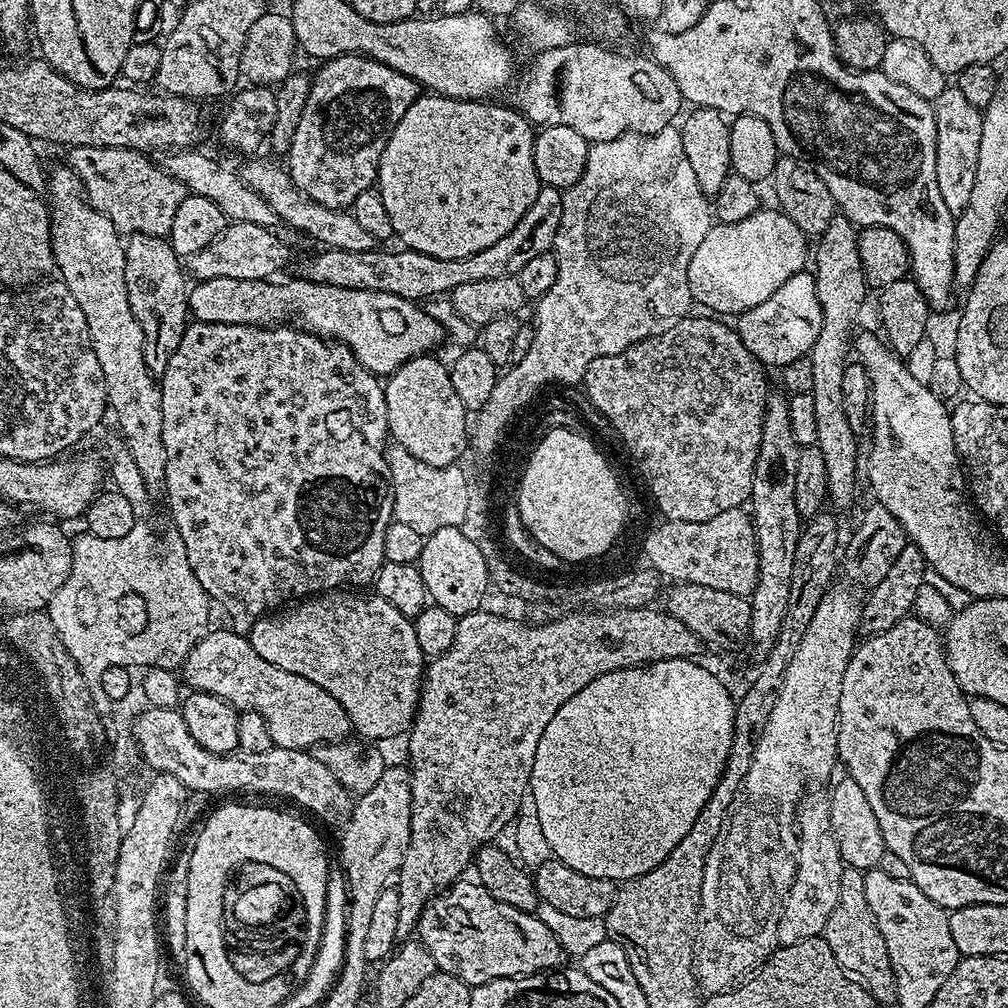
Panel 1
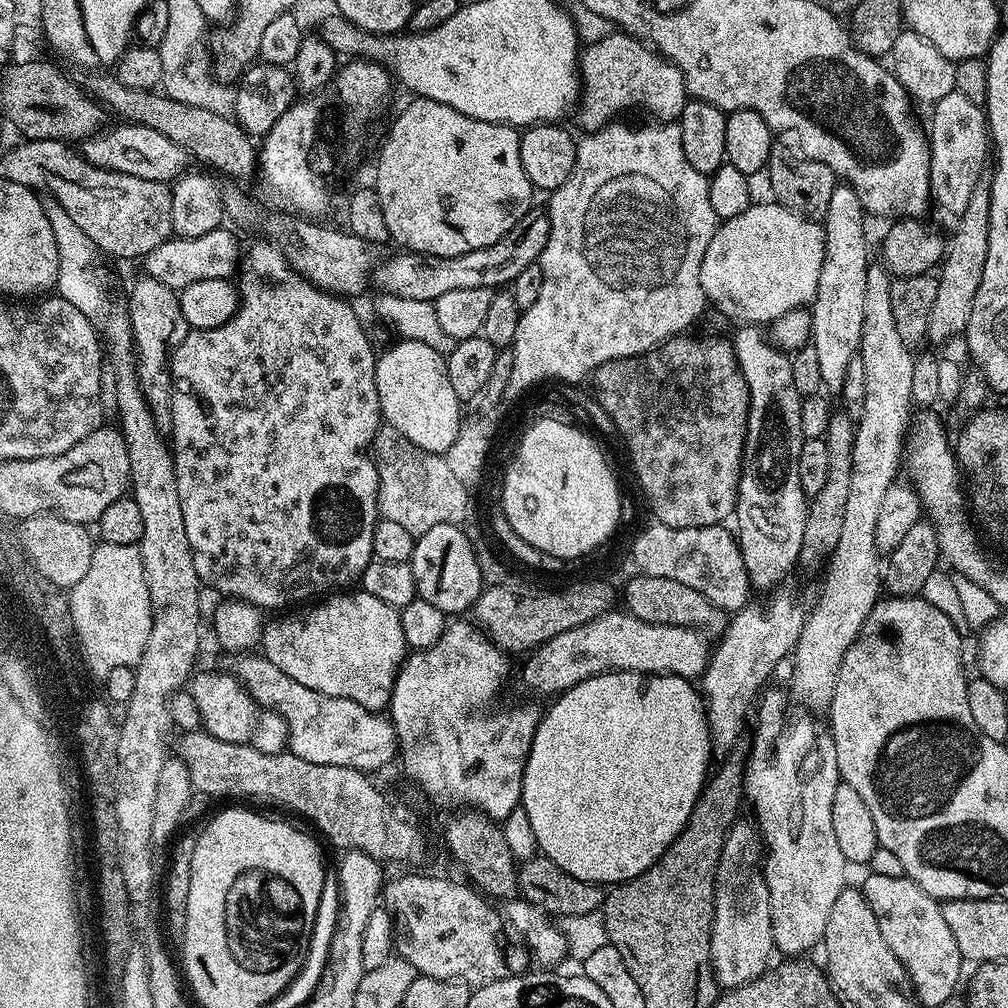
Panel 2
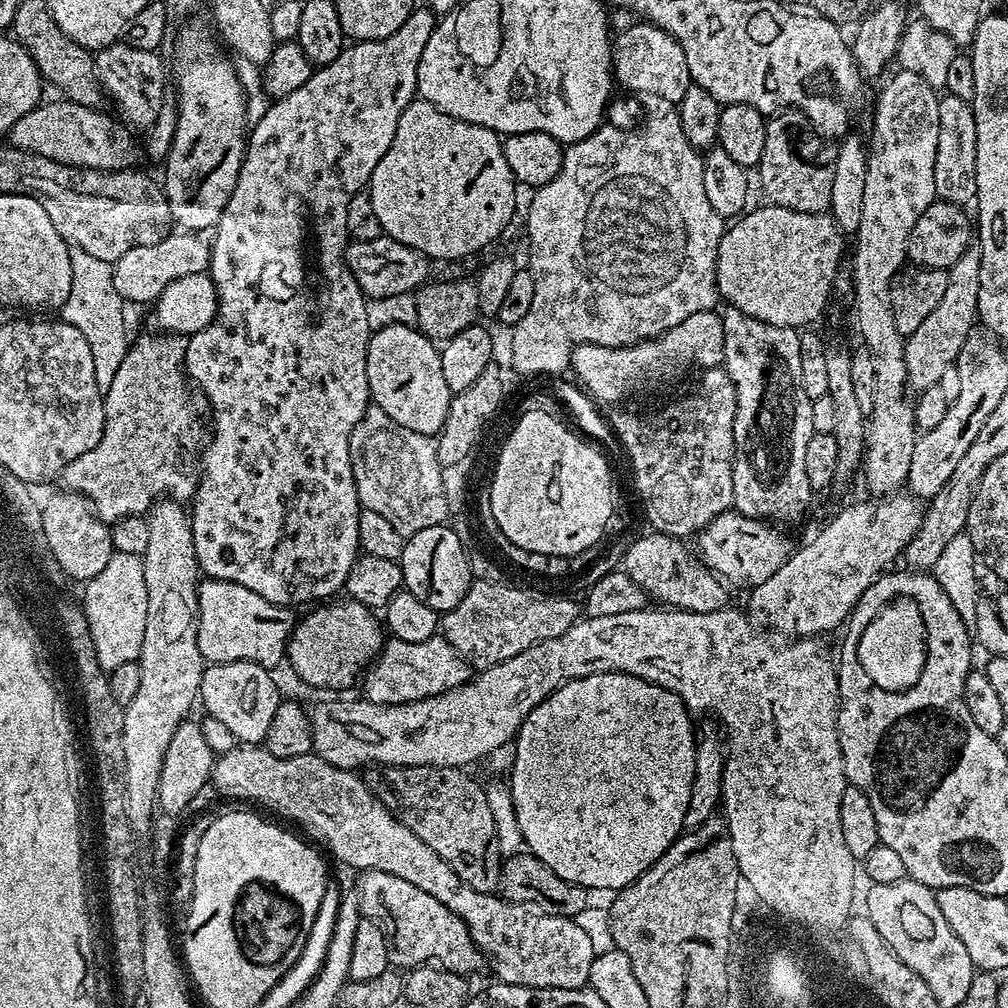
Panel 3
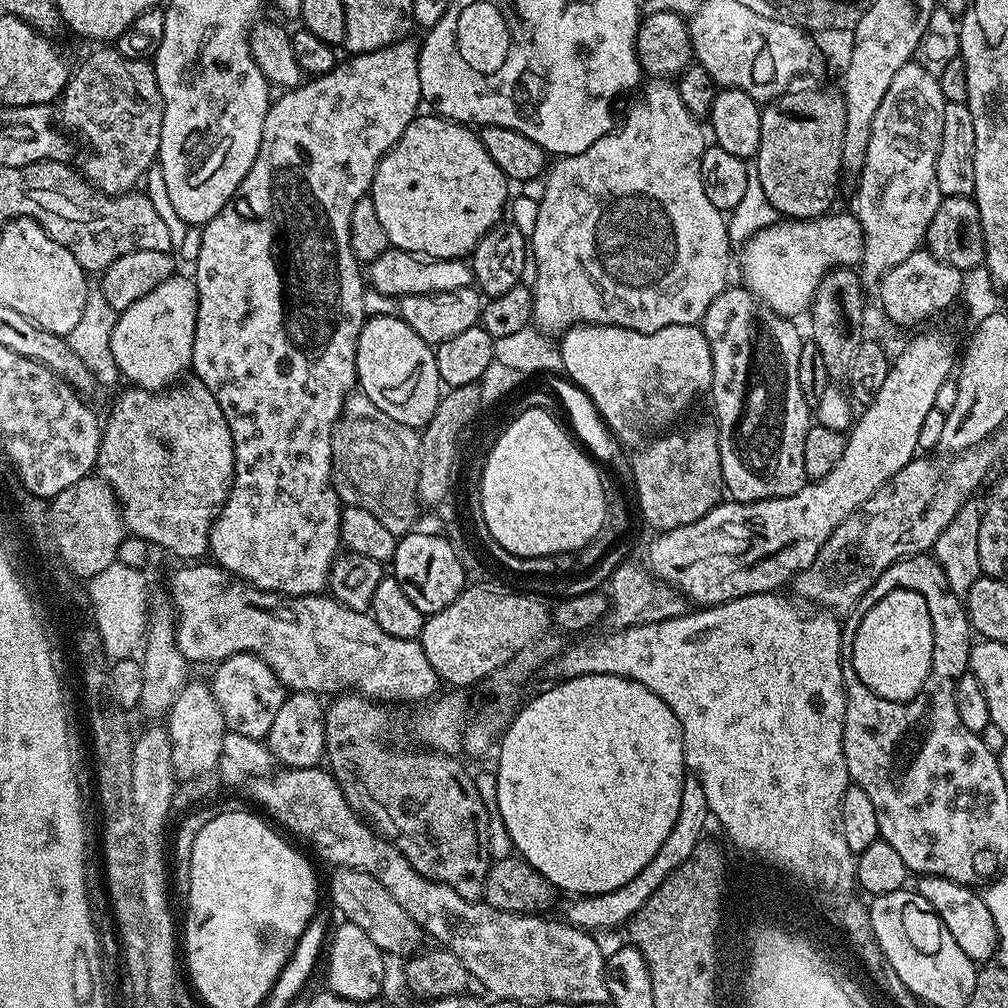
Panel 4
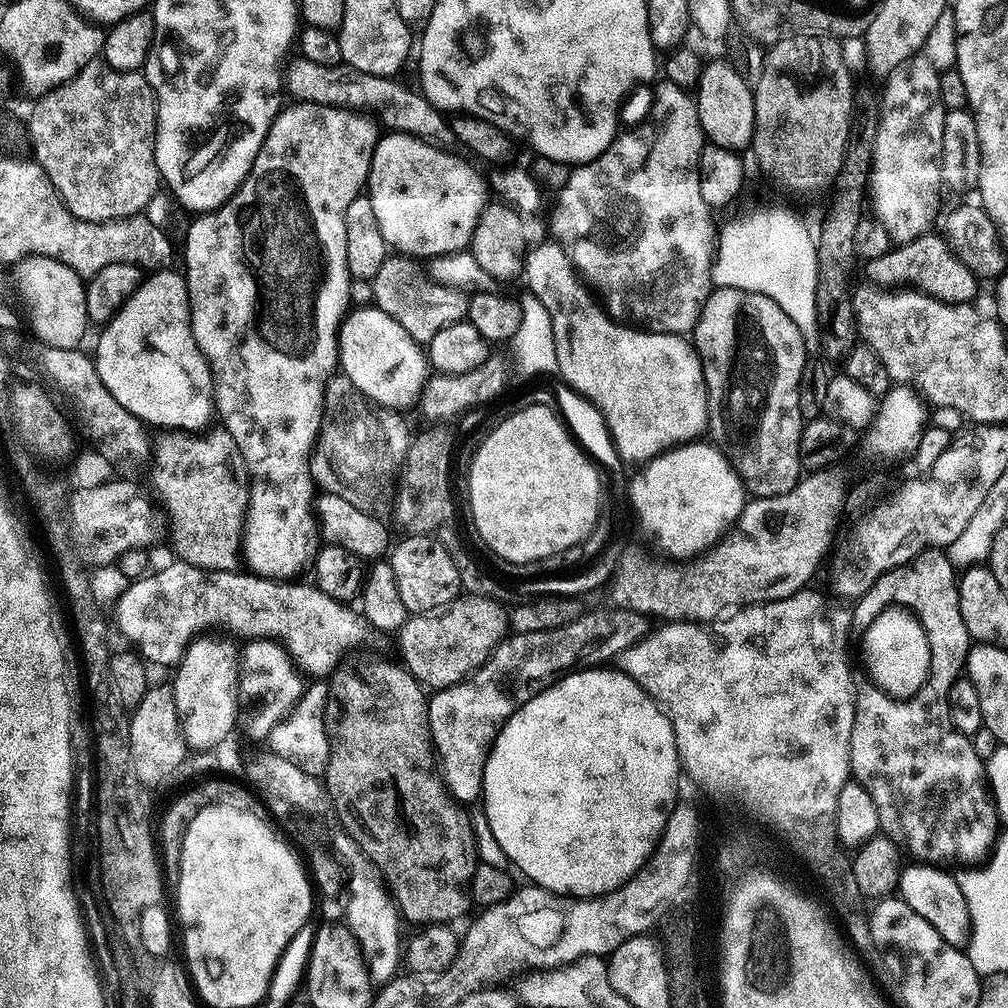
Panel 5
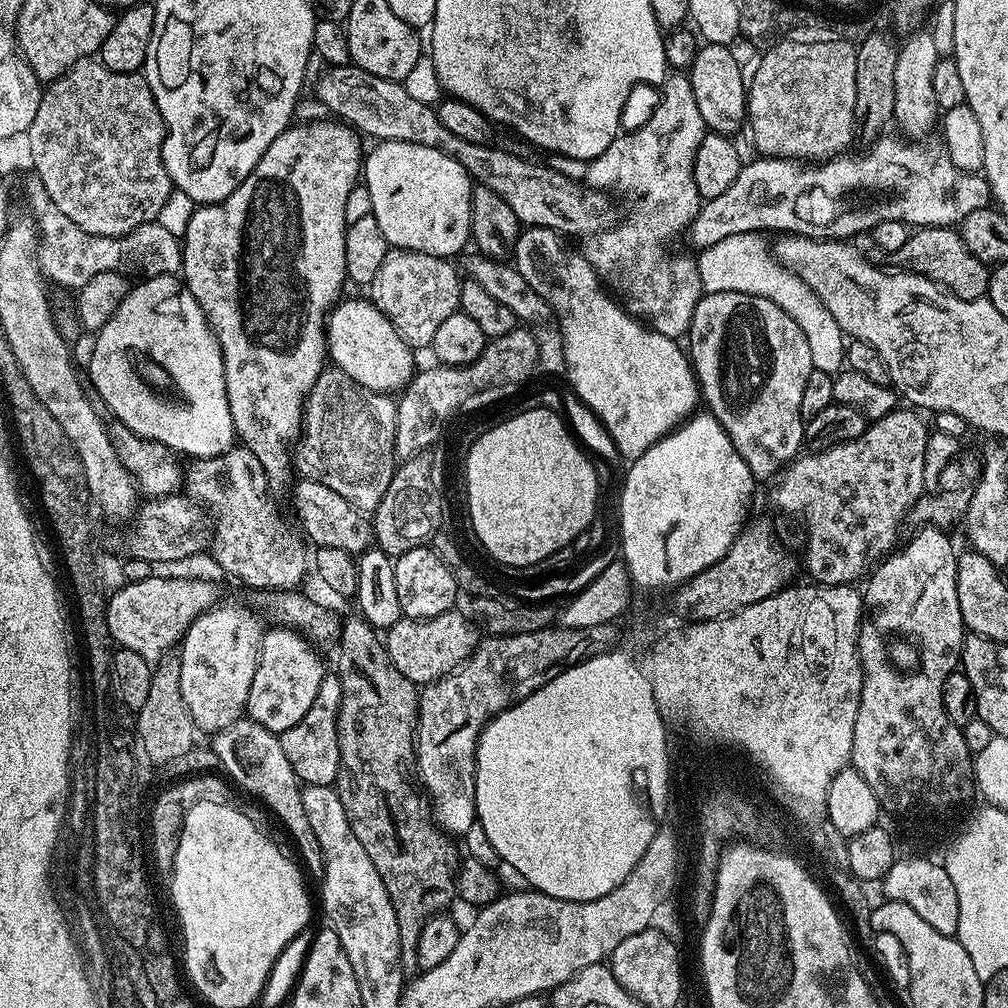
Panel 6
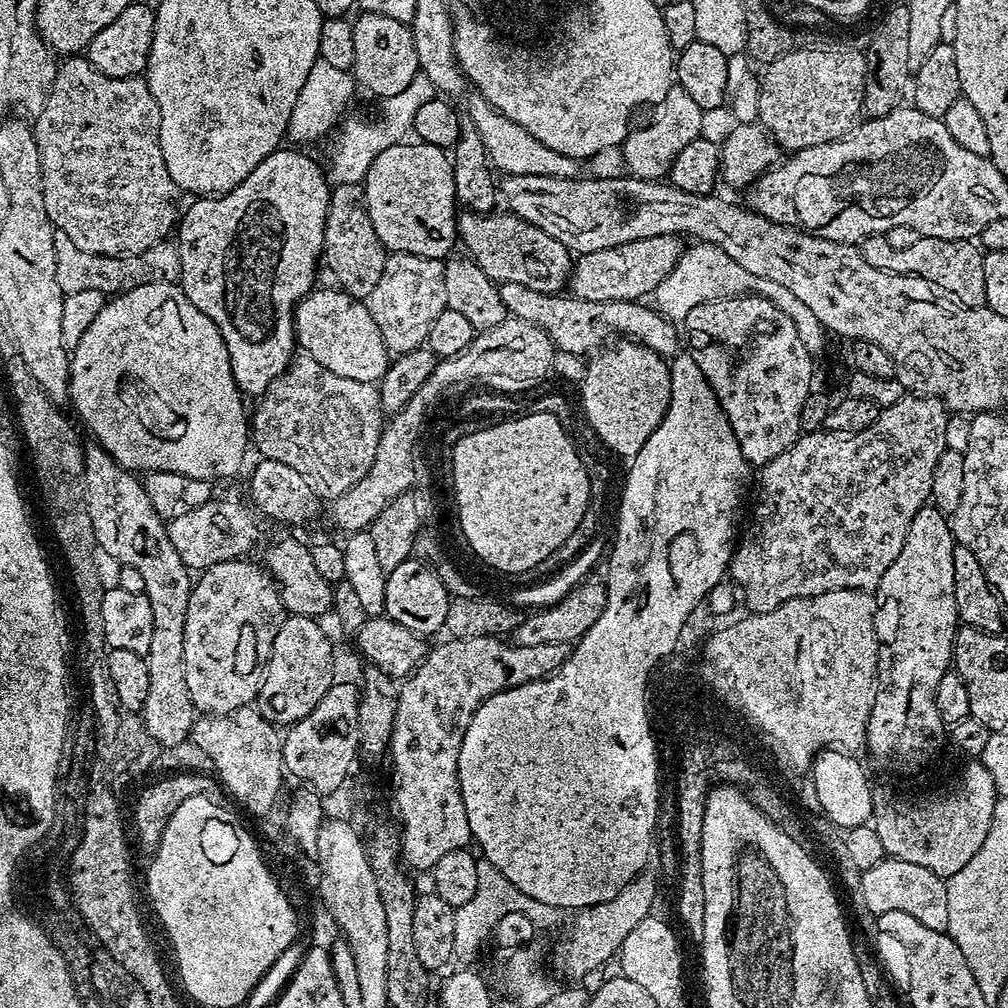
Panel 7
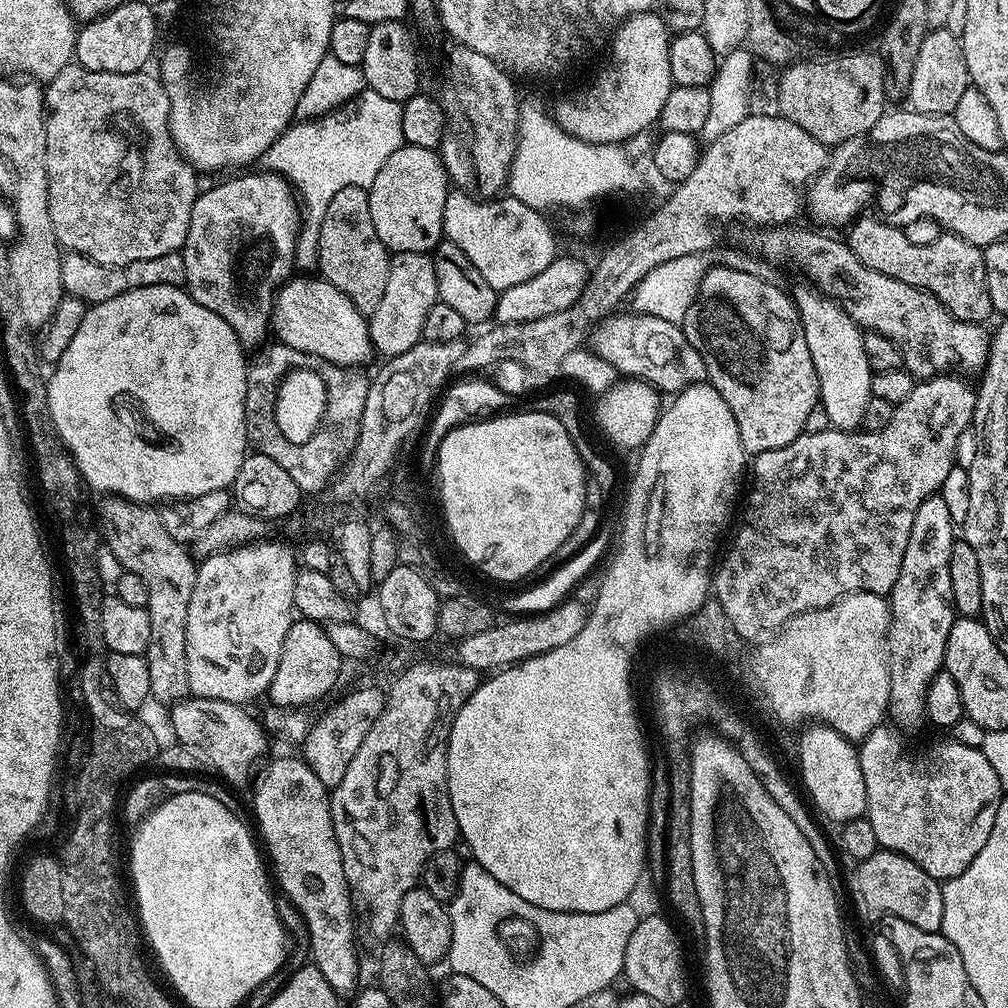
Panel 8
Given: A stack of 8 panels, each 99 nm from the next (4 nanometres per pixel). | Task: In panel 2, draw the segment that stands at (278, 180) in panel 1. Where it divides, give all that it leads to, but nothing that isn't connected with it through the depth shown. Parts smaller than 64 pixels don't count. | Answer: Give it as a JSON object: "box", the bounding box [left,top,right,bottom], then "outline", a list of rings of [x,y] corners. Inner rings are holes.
{"box":[84,72,258,178],"outline":[[[92,72],[87,76],[89,77],[86,82],[84,81],[85,91],[109,111],[112,109],[120,114],[121,119],[158,130],[166,138],[178,142],[195,159],[197,157],[200,161],[216,168],[217,170],[214,170],[217,173],[222,172],[234,178],[246,178],[255,173],[258,164],[257,145],[235,119],[220,116],[200,106],[178,102],[162,92],[126,87],[108,72]]]}

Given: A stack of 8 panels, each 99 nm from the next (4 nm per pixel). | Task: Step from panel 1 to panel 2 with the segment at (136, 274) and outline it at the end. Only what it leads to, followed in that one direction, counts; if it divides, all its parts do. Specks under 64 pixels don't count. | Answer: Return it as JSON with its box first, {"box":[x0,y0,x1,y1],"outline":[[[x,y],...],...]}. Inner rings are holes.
{"box":[126,275,190,425],"outline":[[[148,275],[132,284],[132,293],[128,296],[126,311],[132,323],[132,342],[136,354],[136,378],[144,400],[148,403],[157,425],[169,423],[172,410],[172,377],[170,375],[170,357],[186,338],[190,331],[186,318],[182,314],[177,289],[168,288]]]}

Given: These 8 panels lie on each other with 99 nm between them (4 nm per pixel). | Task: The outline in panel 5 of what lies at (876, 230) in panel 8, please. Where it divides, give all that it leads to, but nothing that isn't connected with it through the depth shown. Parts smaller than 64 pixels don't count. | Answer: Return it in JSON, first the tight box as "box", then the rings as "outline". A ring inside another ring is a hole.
{"box":[864,234,978,304],"outline":[[[925,234],[905,244],[889,247],[886,254],[867,261],[864,272],[881,290],[915,290],[925,292],[947,304],[972,304],[978,277],[958,259],[944,241],[943,235]]]}

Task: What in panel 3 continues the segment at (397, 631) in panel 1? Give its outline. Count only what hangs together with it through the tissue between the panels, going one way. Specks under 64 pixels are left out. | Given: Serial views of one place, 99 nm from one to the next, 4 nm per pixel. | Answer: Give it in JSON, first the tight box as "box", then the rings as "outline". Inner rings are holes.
{"box":[286,600,386,688],"outline":[[[341,600],[341,604],[329,603],[308,610],[313,612],[306,613],[301,620],[299,617],[288,636],[286,664],[312,688],[350,687],[355,680],[357,683],[358,677],[380,655],[380,650],[384,647],[386,636],[377,613],[362,606],[357,600]]]}

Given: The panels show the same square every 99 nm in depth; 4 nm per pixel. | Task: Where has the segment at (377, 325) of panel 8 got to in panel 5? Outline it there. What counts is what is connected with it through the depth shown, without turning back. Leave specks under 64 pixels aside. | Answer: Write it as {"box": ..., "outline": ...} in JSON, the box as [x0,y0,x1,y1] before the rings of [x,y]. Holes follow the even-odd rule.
{"box":[371,254,468,346],"outline":[[[403,254],[389,255],[388,260],[382,262],[382,270],[378,270],[378,274],[371,281],[374,304],[386,314],[390,314],[390,318],[394,318],[394,322],[398,322],[398,326],[402,326],[402,330],[406,330],[406,334],[410,334],[410,338],[414,338],[417,344],[426,346],[432,341],[434,334],[438,334],[438,330],[446,330],[446,326],[456,324],[467,317],[468,296],[456,288],[442,286],[428,279],[421,269],[419,272],[412,264],[415,263]]]}

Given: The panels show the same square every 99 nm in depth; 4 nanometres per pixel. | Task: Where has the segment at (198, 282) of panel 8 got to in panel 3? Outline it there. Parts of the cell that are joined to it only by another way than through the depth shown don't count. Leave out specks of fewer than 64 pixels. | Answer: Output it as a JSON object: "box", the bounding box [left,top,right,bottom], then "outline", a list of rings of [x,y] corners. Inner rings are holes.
{"box":[184,7,437,606],"outline":[[[413,7],[410,18],[406,18],[406,22],[402,22],[402,26],[398,26],[398,30],[390,34],[390,38],[361,40],[346,46],[340,51],[338,58],[334,58],[334,62],[319,65],[309,80],[302,82],[302,86],[294,90],[294,94],[273,99],[262,120],[251,125],[247,133],[244,161],[240,167],[238,182],[222,210],[219,222],[216,223],[216,237],[211,237],[210,240],[212,257],[207,273],[211,276],[220,299],[216,319],[210,322],[210,326],[188,337],[184,355],[184,370],[189,381],[199,391],[200,388],[204,391],[204,396],[212,407],[210,439],[205,443],[200,457],[200,480],[190,501],[194,554],[199,571],[205,577],[246,586],[246,590],[262,594],[266,602],[297,606],[296,604],[311,605],[313,602],[327,601],[332,598],[327,596],[343,589],[350,574],[350,566],[354,566],[360,552],[358,518],[362,509],[350,466],[348,439],[354,426],[358,426],[358,422],[370,407],[366,354],[373,330],[366,322],[367,299],[364,291],[360,289],[344,261],[344,252],[350,243],[346,230],[346,209],[350,207],[350,198],[354,198],[354,194],[367,189],[374,174],[374,166],[382,162],[382,154],[386,154],[386,150],[390,150],[390,142],[394,142],[394,130],[398,130],[398,118],[402,118],[402,110],[406,110],[411,100],[417,99],[418,62],[422,58],[422,50],[426,50],[426,42],[430,42],[430,34],[434,34],[437,23],[437,13],[431,8]]]}

